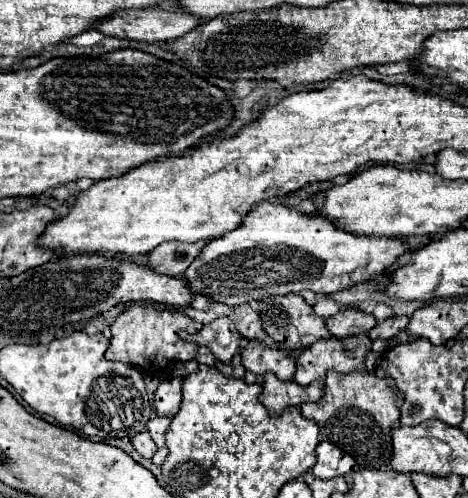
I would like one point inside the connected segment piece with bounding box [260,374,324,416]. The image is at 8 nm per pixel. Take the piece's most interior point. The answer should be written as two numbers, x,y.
277,395

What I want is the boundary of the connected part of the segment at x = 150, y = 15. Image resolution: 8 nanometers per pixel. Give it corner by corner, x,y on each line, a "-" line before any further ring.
150,8
150,10
120,10
120,14
114,14
114,18
108,18
108,22
100,22
96,30
114,38
168,42
188,34
198,24
202,24
202,20
198,20
192,14

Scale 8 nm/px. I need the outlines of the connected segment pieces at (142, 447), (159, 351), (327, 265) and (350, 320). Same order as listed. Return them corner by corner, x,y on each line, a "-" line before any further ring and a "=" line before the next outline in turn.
140,432
140,434
136,434
136,436
132,438
132,444
134,444
134,448
136,448
144,458
152,458
154,452
158,450
156,444
152,442
152,438
150,438
148,432
=
132,306
124,310
112,324
112,340
106,350
108,360
120,360
144,370
158,370
166,366
168,360
192,360
196,356
196,344
184,342
180,332
196,334
194,322
184,312
156,310
154,306
=
260,202
236,230
224,234
224,238
210,240
208,246
196,258
196,262
188,266
184,278
188,280
190,288
196,290
196,294
204,294
212,302
224,302
236,308
240,304
250,302
252,298
260,300
272,294
288,294
304,290
312,290
316,294
334,294
354,284
378,280
404,252
408,252
408,244
404,244
398,238
356,236
342,228
336,228
336,224
328,222
322,216
304,214
288,206
276,206
272,202
=
342,308
326,320
326,326
336,338
346,338
372,330
376,326
376,318
358,308

